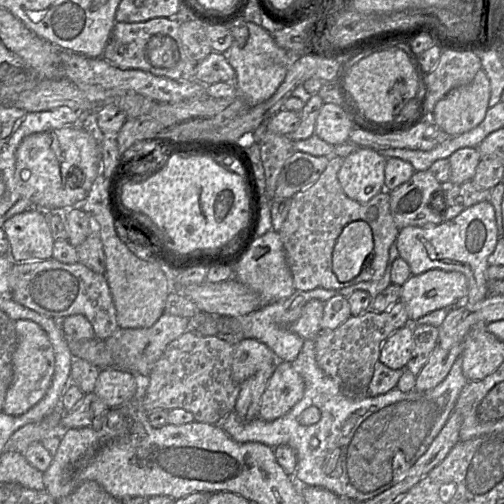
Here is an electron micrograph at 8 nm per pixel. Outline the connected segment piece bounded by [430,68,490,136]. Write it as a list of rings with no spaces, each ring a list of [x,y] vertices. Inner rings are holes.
[[[481,68],[473,80],[451,89],[436,104],[431,120],[446,133],[457,136],[478,126],[489,108],[490,81]]]

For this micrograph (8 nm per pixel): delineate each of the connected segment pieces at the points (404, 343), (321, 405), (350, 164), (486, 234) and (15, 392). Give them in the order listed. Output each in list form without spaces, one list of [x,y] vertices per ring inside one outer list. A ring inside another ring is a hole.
[[[413,323],[393,332],[382,344],[379,361],[391,369],[404,369],[413,352]]]
[[[307,339],[298,357],[291,362],[305,383],[302,399],[285,415],[274,420],[264,421],[259,417],[245,422],[233,410],[221,422],[221,427],[239,443],[259,442],[276,448],[279,445],[290,446],[297,455],[295,478],[308,486],[329,490],[338,496],[353,502],[363,502],[390,489],[400,482],[416,461],[428,450],[434,439],[447,423],[456,402],[468,380],[463,373],[463,359],[459,356],[454,362],[447,377],[435,388],[427,391],[413,389],[402,392],[397,387],[378,396],[363,396],[355,398],[357,393],[347,393],[339,380],[326,375],[316,360],[315,340]],[[316,407],[320,411],[320,420],[312,425],[299,423],[299,416],[309,408]]]
[[[365,147],[346,156],[337,174],[345,195],[366,203],[383,191],[386,160],[377,150]]]
[[[489,200],[478,202],[451,220],[425,226],[407,226],[399,230],[396,246],[412,275],[431,269],[457,271],[465,275],[468,294],[465,303],[475,304],[489,295],[486,275],[487,261],[498,242],[495,210]]]
[[[20,319],[15,322],[15,330],[18,343],[12,360],[13,379],[3,406],[3,412],[11,416],[26,413],[44,397],[51,384],[55,368],[53,346],[46,332],[38,324]]]

